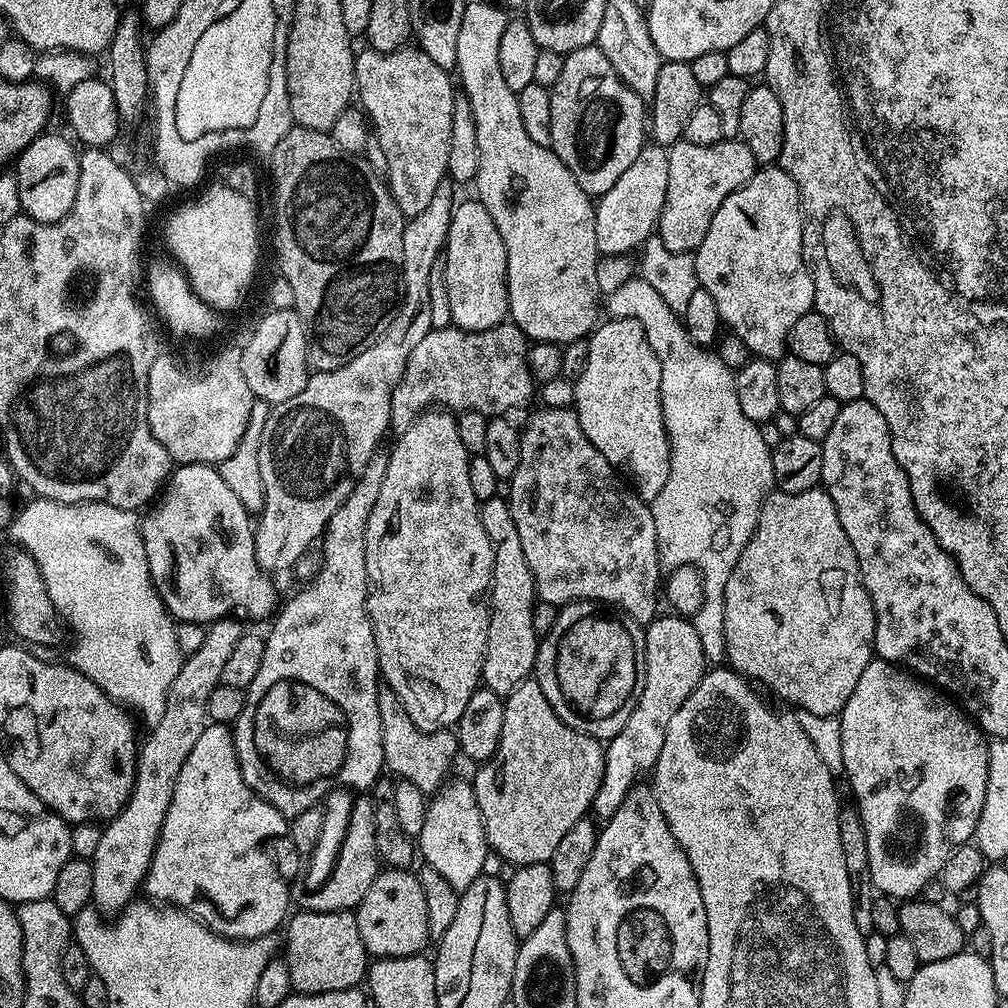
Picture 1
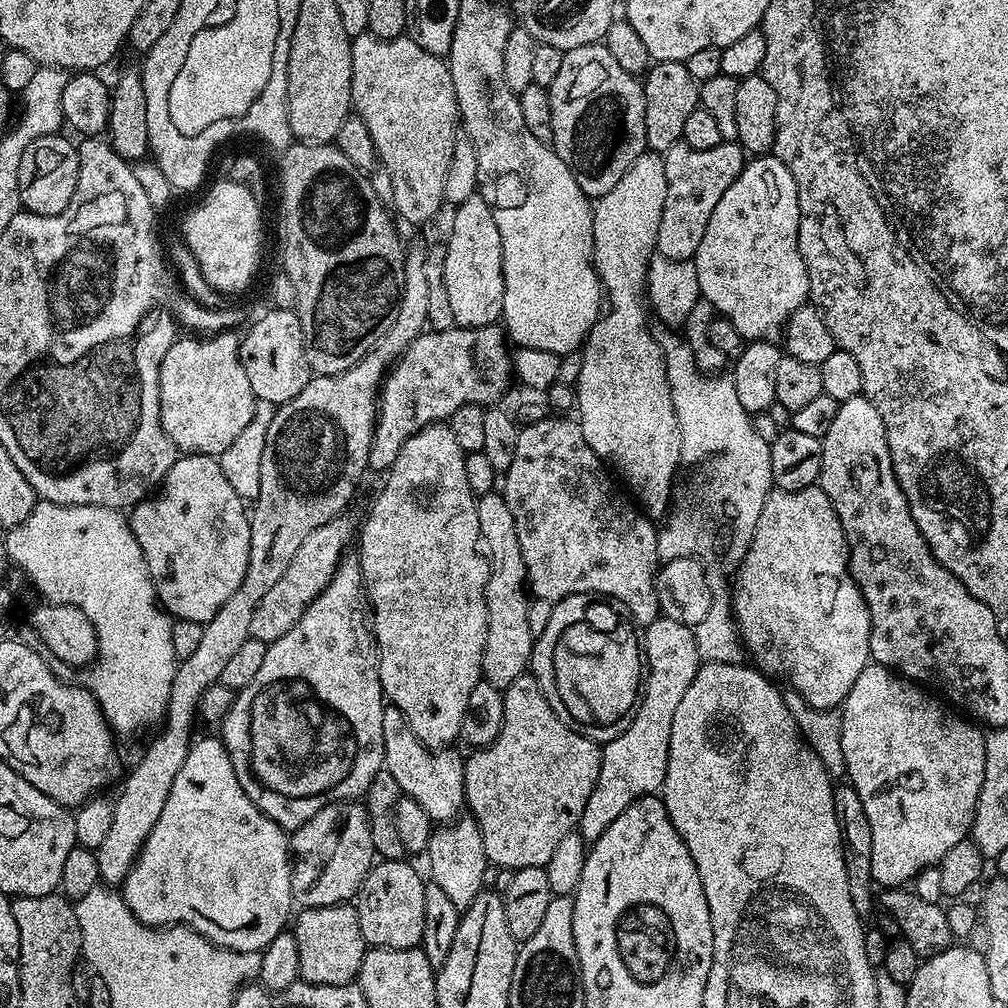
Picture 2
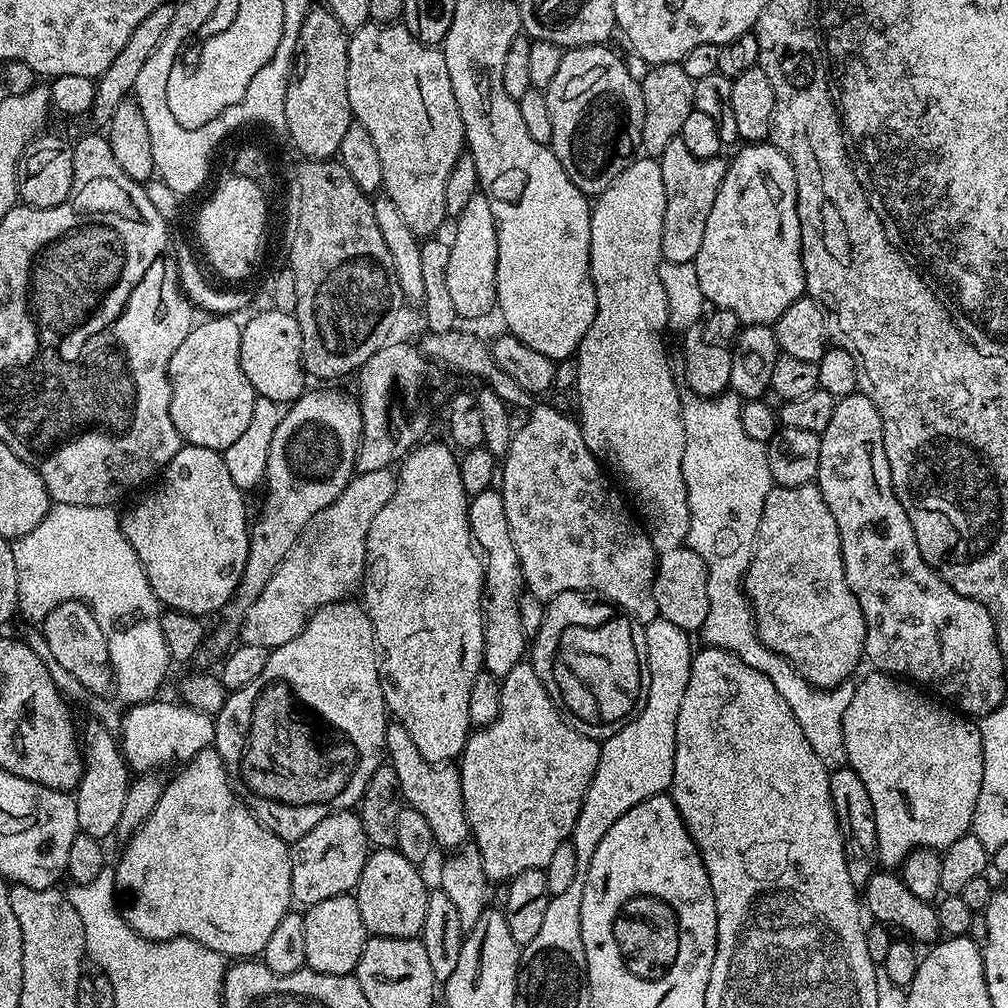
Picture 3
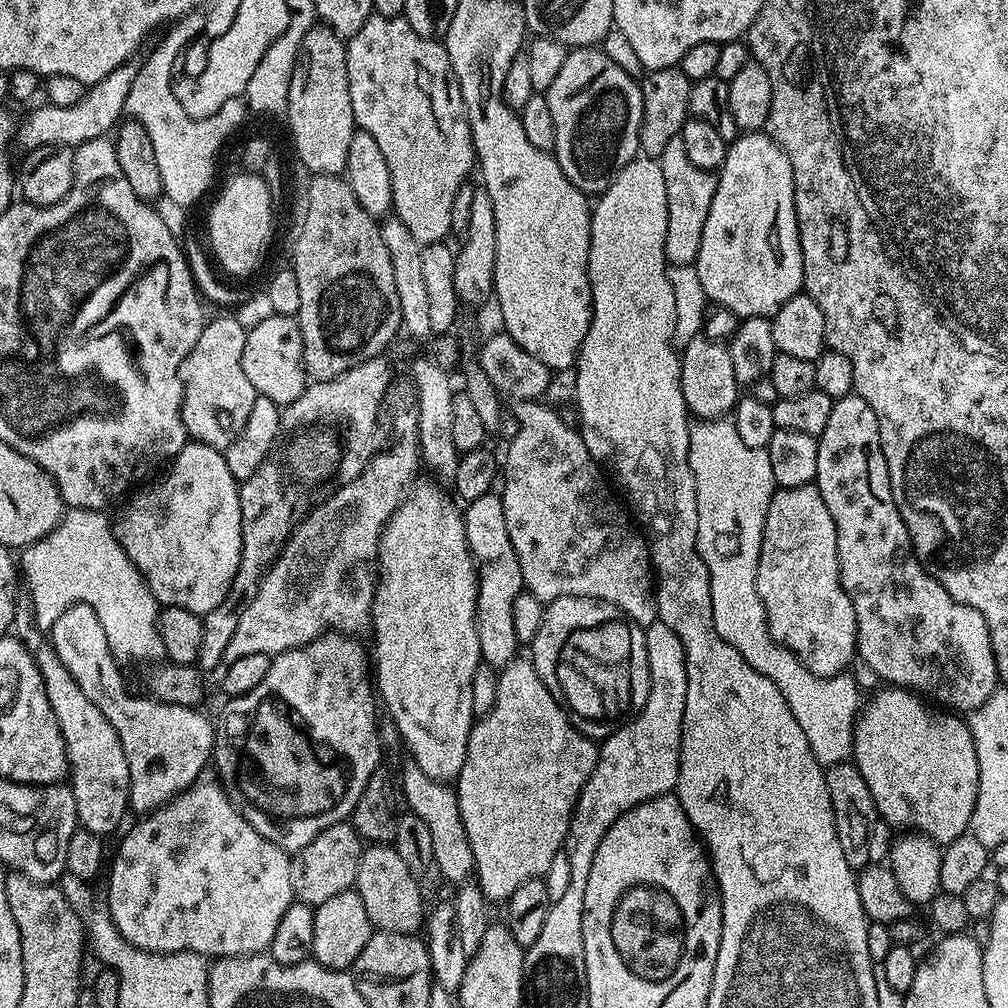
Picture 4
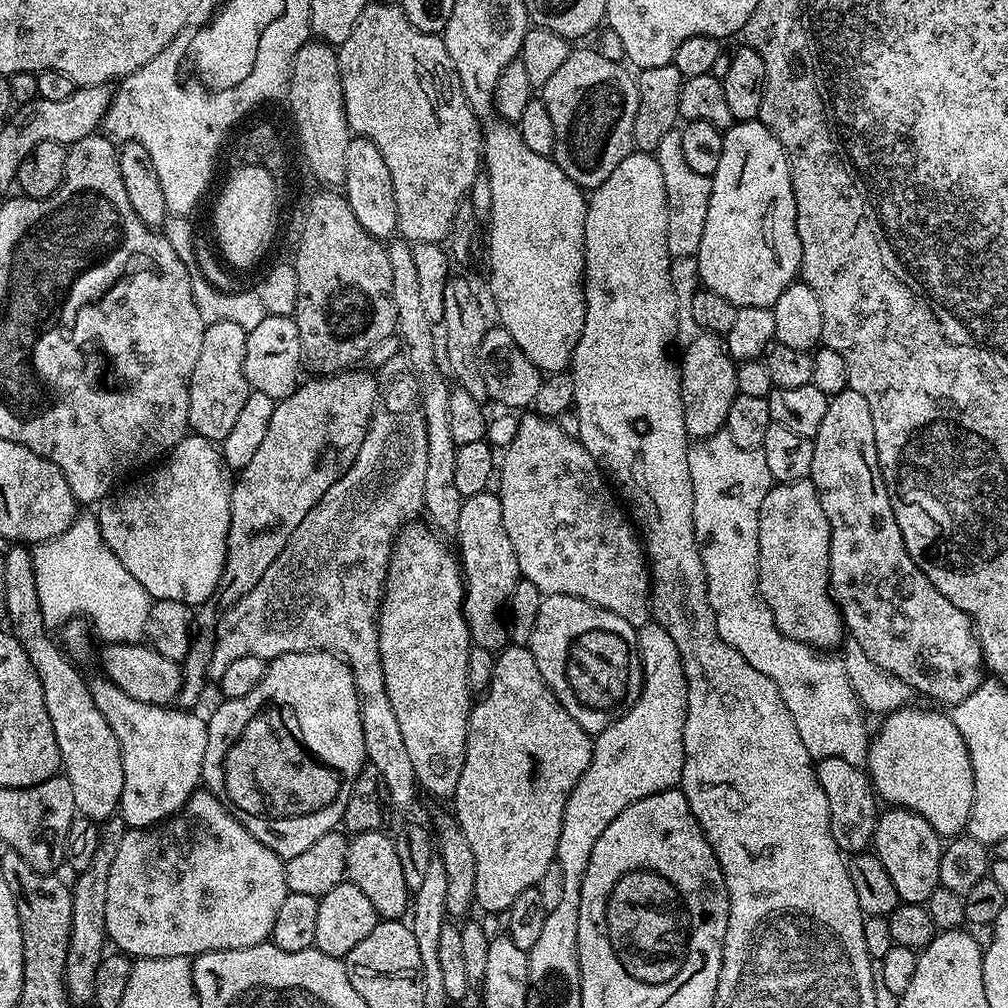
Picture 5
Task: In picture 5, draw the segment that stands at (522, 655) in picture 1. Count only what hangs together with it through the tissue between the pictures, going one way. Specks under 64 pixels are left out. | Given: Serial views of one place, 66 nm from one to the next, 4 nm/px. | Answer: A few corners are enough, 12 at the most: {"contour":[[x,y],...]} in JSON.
{"contour":[[495,491],[463,497],[454,544],[473,645],[510,643],[522,577]]}

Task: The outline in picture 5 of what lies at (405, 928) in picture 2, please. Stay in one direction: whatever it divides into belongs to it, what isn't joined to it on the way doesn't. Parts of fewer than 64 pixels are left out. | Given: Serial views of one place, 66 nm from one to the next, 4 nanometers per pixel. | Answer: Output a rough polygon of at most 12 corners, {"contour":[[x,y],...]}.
{"contour":[[387,831],[348,840],[346,876],[377,917],[399,920],[410,893]]}

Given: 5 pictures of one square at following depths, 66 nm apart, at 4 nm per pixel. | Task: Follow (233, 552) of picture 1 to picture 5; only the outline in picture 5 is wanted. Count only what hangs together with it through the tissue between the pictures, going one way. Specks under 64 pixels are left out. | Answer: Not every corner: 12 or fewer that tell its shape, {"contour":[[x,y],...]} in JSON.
{"contour":[[205,436],[99,501],[153,600],[199,606],[228,553],[233,481]]}

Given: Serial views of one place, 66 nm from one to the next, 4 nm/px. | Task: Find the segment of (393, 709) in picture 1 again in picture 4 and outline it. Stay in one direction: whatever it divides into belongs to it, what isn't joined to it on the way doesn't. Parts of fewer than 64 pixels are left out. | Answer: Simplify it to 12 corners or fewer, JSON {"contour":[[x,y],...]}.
{"contour":[[417,764],[398,788],[430,829],[432,863],[459,886],[473,875],[456,789]]}

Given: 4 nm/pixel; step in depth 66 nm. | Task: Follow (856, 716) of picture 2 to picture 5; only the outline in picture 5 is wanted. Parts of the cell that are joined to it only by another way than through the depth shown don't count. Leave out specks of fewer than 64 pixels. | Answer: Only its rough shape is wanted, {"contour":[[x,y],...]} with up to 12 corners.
{"contour":[[905,706],[868,745],[885,805],[967,829],[970,750],[951,715]]}

